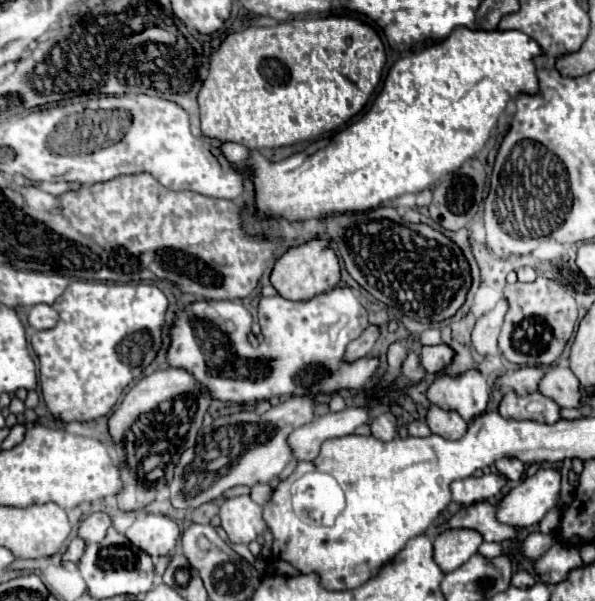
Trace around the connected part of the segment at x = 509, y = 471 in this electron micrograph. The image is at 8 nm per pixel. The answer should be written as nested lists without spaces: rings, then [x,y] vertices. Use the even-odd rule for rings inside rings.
[[[500,458],[496,462],[496,468],[508,480],[520,480],[522,478],[522,472],[524,472],[524,464],[518,458]]]

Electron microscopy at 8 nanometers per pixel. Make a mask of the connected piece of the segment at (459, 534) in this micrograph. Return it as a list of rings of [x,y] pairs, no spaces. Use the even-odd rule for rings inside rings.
[[[450,528],[444,530],[434,540],[434,560],[444,572],[452,572],[462,566],[470,556],[478,552],[478,546],[484,542],[480,532],[468,528]]]

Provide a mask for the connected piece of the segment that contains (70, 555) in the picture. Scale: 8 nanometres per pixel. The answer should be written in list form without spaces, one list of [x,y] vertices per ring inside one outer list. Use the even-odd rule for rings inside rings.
[[[74,538],[70,544],[68,544],[68,550],[64,552],[62,560],[70,560],[70,562],[78,562],[84,554],[84,548],[86,548],[86,542],[82,538]]]

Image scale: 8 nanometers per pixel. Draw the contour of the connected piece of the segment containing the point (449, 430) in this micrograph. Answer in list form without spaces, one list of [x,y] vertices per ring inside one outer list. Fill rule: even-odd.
[[[434,404],[426,414],[426,422],[432,434],[438,434],[446,440],[458,440],[460,436],[466,434],[466,428],[468,428],[468,422],[464,422],[456,412],[442,410],[440,406],[434,406]]]

